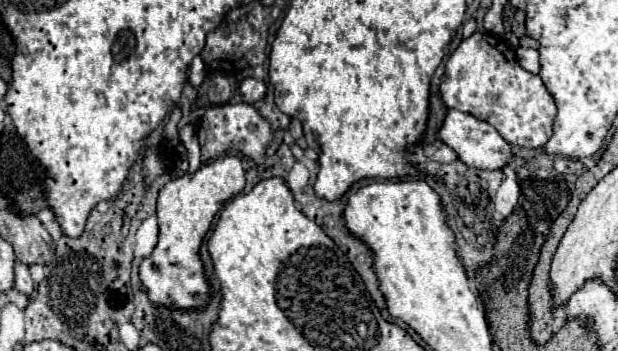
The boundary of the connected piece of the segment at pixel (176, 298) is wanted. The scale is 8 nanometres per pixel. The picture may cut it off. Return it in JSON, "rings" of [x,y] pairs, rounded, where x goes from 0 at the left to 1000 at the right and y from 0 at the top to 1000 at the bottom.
{"rings":[[[364,444],[325,473],[316,496],[299,496],[264,530],[254,570],[257,689],[244,729],[225,758],[225,792],[241,832],[244,860],[283,877],[328,877],[338,860],[338,815],[322,741],[322,701],[341,650],[345,615],[371,564],[383,558],[396,530],[396,484],[383,444]]]}

